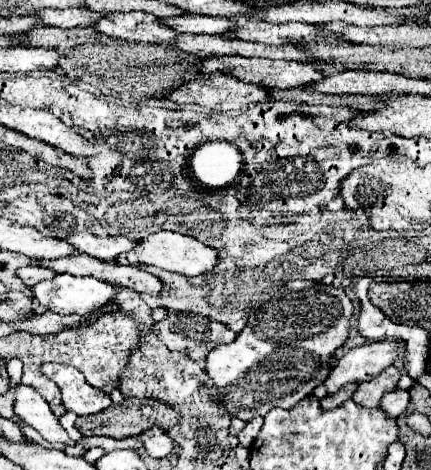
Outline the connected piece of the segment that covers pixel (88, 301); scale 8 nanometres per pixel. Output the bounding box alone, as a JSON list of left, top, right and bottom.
[30,274,118,316]

